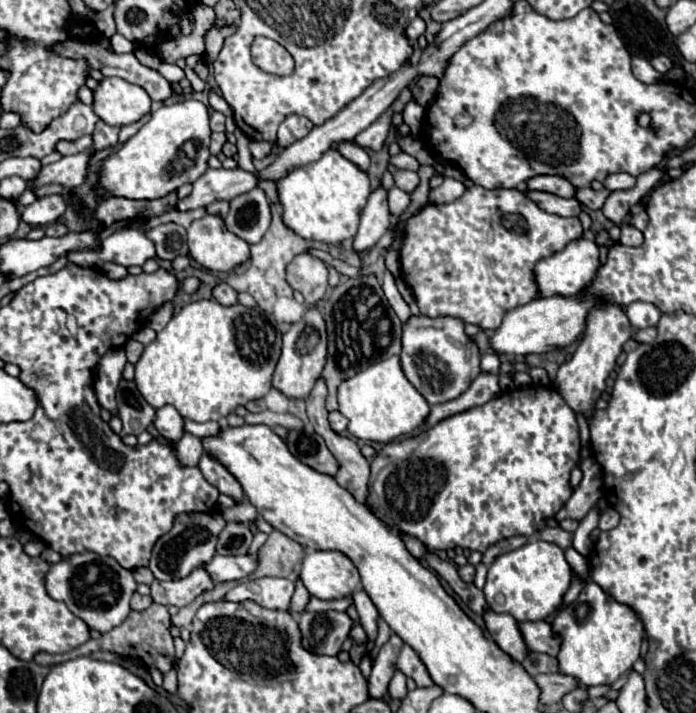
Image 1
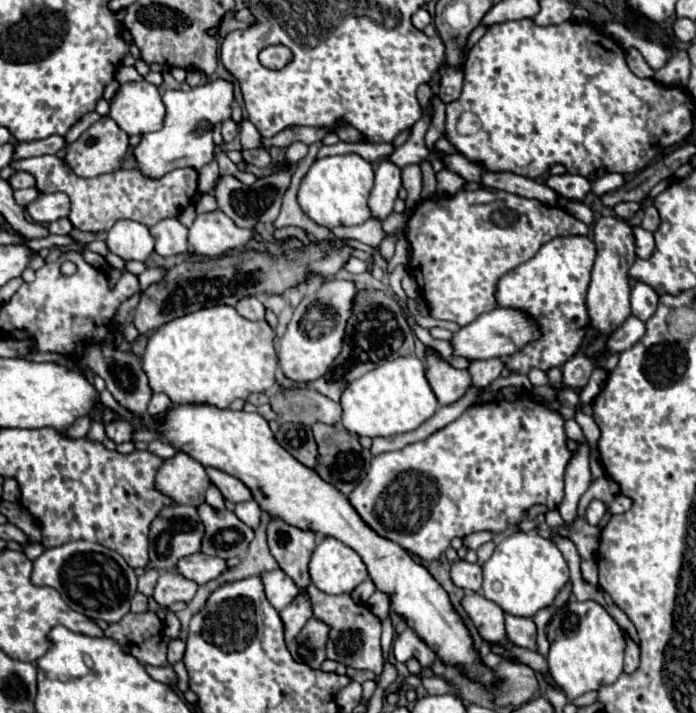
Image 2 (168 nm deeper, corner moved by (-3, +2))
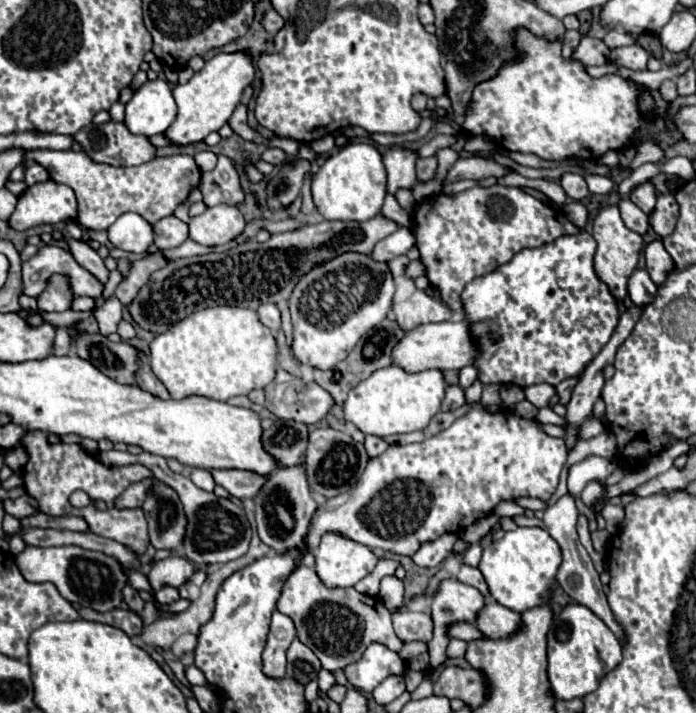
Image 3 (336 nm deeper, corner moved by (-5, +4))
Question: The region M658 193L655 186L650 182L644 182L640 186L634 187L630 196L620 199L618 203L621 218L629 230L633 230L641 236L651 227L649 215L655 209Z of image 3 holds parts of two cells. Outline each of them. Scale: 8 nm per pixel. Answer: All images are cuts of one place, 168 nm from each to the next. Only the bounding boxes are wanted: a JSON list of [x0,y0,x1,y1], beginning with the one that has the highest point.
[[630,182,658,215],[618,196,651,236]]

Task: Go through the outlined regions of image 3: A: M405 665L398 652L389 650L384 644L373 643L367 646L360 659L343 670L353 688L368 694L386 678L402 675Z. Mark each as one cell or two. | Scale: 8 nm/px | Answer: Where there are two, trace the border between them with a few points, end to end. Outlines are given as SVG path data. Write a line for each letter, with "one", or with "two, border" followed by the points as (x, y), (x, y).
A: one

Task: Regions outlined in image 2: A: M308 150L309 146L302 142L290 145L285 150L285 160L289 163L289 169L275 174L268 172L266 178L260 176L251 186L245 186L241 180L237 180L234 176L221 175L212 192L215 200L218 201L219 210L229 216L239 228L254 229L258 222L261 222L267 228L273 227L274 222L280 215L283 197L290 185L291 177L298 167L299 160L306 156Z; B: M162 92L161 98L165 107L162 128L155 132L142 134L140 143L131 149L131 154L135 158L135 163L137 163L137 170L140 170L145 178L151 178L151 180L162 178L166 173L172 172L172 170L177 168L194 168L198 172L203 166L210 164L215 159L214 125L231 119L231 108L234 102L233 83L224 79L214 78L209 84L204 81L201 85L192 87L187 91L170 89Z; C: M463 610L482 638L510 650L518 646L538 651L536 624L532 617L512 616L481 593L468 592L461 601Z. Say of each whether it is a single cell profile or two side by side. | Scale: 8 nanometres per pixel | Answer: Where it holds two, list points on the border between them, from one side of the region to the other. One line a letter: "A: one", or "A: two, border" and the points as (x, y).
A: one
B: one
C: two, border (506, 613), (504, 618), (505, 633), (515, 645)

